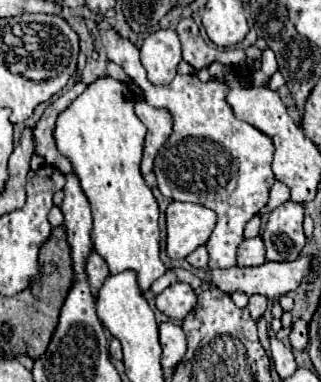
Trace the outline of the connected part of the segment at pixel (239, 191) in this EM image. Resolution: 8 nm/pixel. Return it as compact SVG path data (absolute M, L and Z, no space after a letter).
M98 22L98 28L102 32L102 42L108 52L108 60L116 62L118 66L124 68L124 72L130 76L130 80L144 92L144 100L156 108L166 108L174 116L174 130L172 136L164 142L160 148L156 160L154 160L154 174L158 180L158 190L172 200L180 202L194 202L200 206L206 206L216 212L218 222L212 232L212 236L206 242L210 262L208 268L230 268L236 266L236 250L240 242L244 240L244 226L246 222L268 204L268 194L274 184L274 174L272 174L272 156L274 156L274 146L268 136L264 136L260 130L250 126L248 122L238 120L230 106L226 104L226 92L228 86L220 80L210 80L210 82L200 82L196 74L178 74L168 86L154 86L146 78L146 70L140 64L140 54L138 48L122 38L108 22Z

